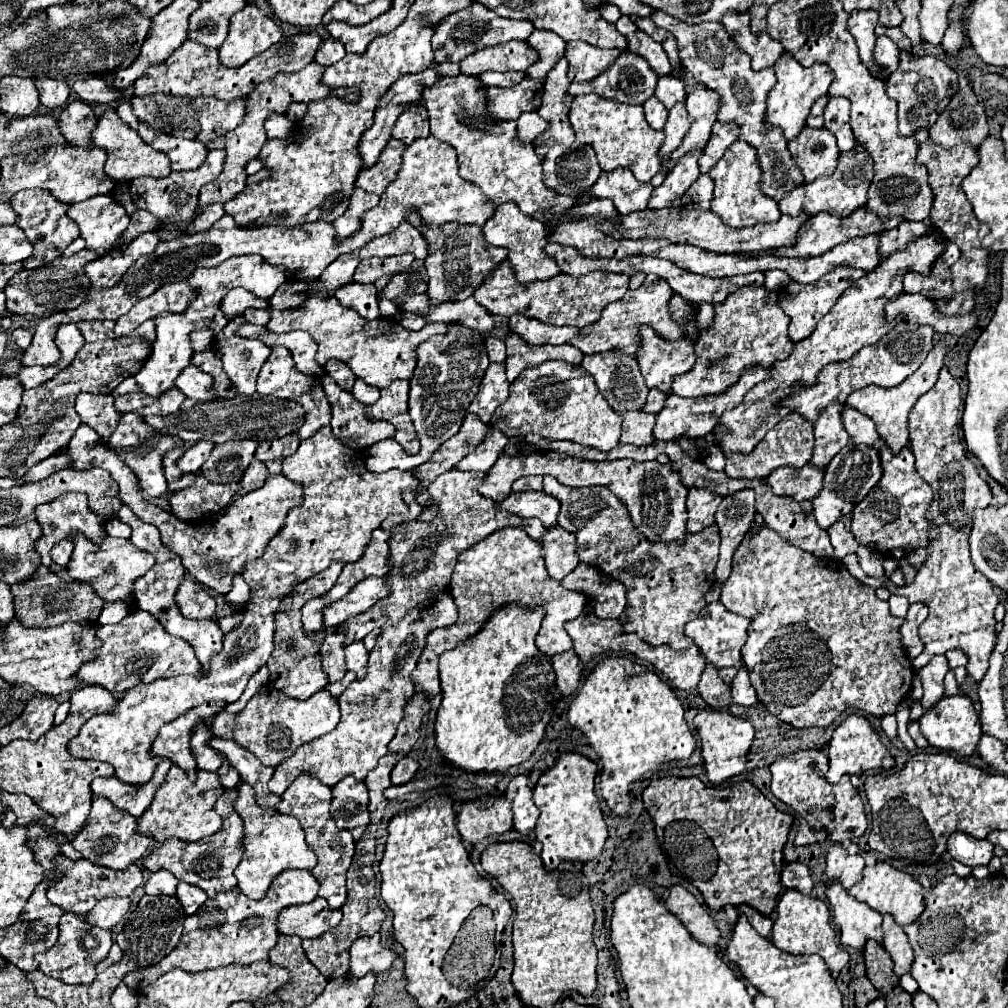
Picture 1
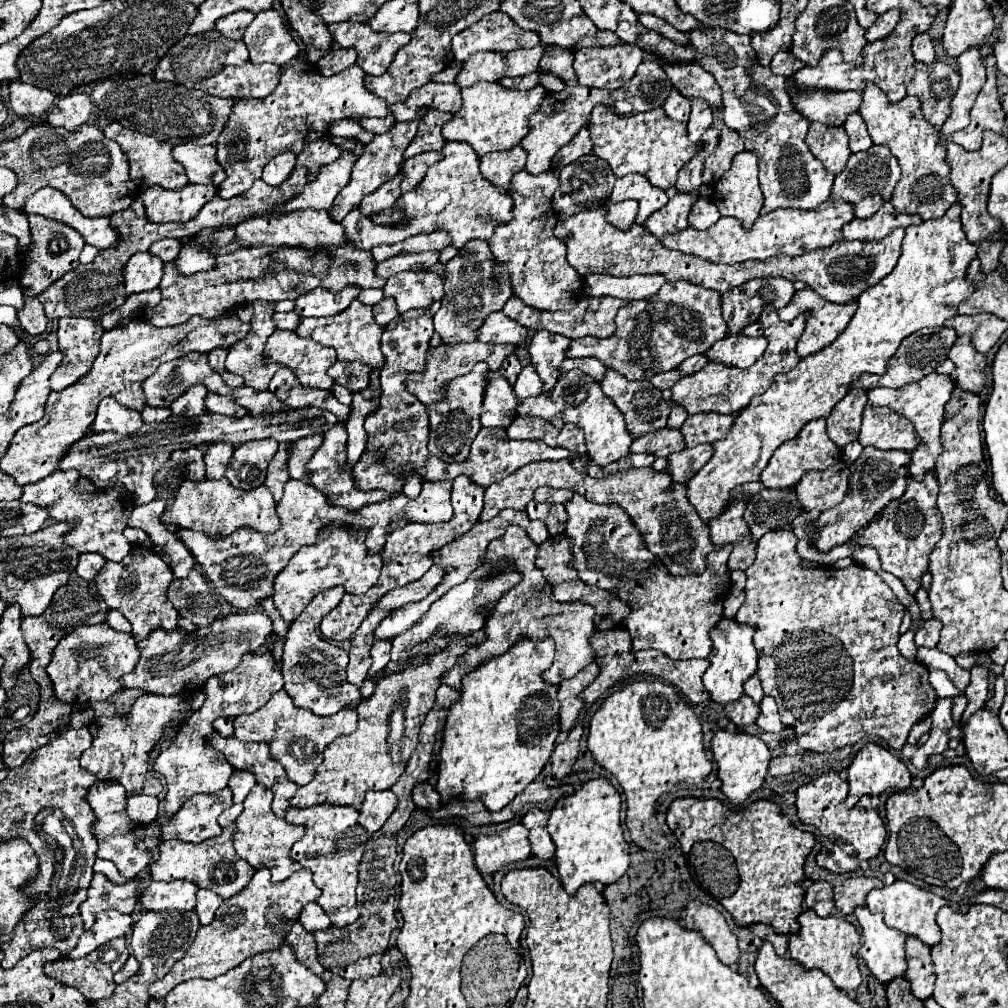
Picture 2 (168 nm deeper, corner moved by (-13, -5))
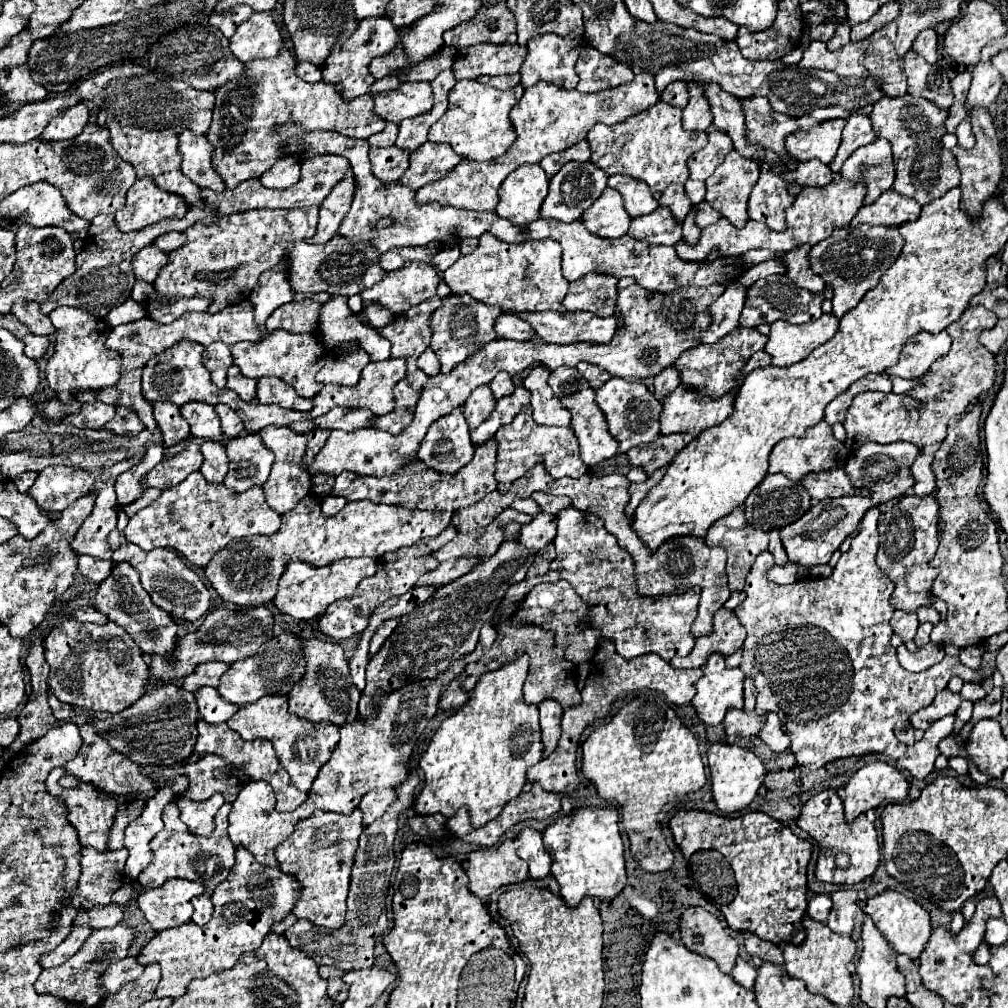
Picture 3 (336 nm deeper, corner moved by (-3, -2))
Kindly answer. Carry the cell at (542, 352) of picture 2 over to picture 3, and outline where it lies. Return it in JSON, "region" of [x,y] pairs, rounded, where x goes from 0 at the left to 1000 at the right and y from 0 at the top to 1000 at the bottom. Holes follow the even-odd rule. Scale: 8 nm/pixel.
{"region":[[[541,363],[529,365],[521,375],[519,383],[527,389],[527,411],[533,421],[539,423],[563,423],[566,425],[566,411],[543,381],[547,367]]]}

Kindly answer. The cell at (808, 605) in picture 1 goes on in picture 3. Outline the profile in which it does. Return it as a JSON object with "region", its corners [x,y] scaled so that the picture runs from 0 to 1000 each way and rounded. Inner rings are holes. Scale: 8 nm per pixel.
{"region":[[[870,502],[860,506],[854,518],[854,528],[846,534],[844,546],[840,550],[834,550],[826,571],[816,575],[801,571],[783,581],[767,579],[759,573],[761,565],[769,562],[767,550],[753,550],[739,579],[741,593],[729,605],[729,611],[741,623],[735,665],[749,677],[749,704],[753,708],[769,706],[775,712],[779,726],[785,730],[785,746],[789,748],[791,758],[803,764],[813,764],[832,752],[858,748],[880,748],[886,754],[894,752],[900,740],[894,738],[886,728],[886,718],[890,714],[902,712],[910,704],[922,700],[930,687],[939,683],[945,671],[957,671],[957,677],[967,679],[973,679],[977,675],[977,669],[973,665],[955,661],[951,651],[938,651],[932,659],[912,669],[904,669],[894,663],[888,643],[884,641],[886,623],[882,621],[882,615],[888,607],[888,603],[882,599],[886,577],[868,560],[872,512],[874,508],[870,506]]]}

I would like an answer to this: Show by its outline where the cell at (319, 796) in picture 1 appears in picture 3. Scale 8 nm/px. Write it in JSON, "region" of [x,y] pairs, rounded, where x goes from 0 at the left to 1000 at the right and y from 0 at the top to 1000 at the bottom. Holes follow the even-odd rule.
{"region":[[[350,804],[346,810],[330,806],[313,806],[309,812],[299,813],[293,825],[273,841],[273,849],[279,865],[291,867],[297,875],[299,887],[291,901],[295,911],[305,911],[313,919],[338,921],[342,915],[346,869],[352,855],[352,843],[356,839],[356,827],[360,825],[358,806]]]}

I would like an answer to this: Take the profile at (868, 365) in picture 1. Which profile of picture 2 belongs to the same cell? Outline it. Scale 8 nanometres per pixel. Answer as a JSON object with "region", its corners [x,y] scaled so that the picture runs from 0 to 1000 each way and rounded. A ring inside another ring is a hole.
{"region":[[[926,324],[926,326],[914,326],[902,334],[898,334],[890,346],[890,350],[882,356],[880,360],[880,368],[876,372],[866,372],[866,370],[856,370],[852,376],[848,376],[844,382],[842,382],[842,388],[844,386],[866,386],[866,384],[886,384],[886,386],[892,386],[900,380],[906,380],[906,378],[912,378],[916,376],[918,372],[926,370],[941,352],[941,346],[945,344],[945,340],[949,338],[949,332],[947,328],[939,326],[939,324]]]}

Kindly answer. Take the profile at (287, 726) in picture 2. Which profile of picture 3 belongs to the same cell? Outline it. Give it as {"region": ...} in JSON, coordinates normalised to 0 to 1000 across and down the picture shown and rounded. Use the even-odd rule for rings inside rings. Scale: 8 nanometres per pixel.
{"region":[[[261,690],[251,698],[243,698],[231,712],[227,712],[225,718],[243,734],[253,734],[253,732],[269,734],[277,756],[283,760],[283,764],[289,770],[289,776],[301,786],[309,784],[309,778],[314,772],[318,760],[328,752],[328,746],[336,736],[334,720],[326,716],[311,718],[287,708],[283,690]]]}

